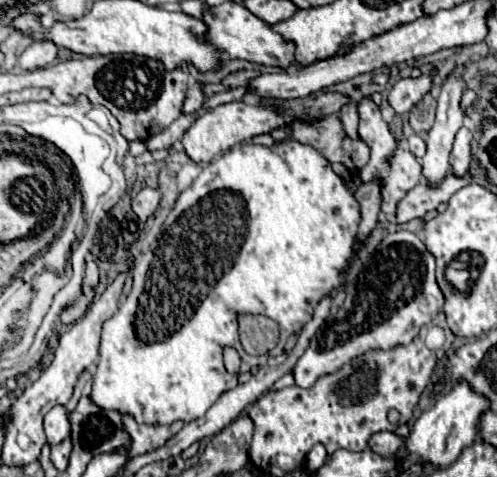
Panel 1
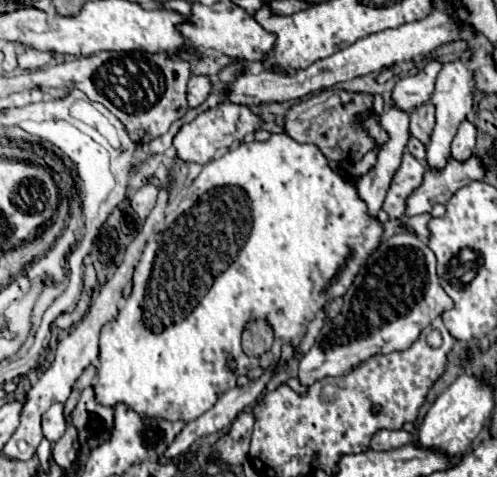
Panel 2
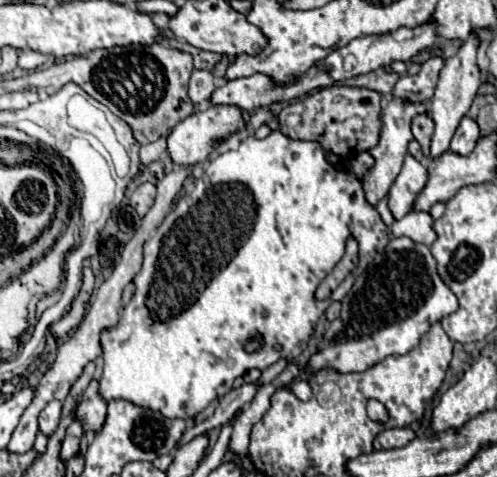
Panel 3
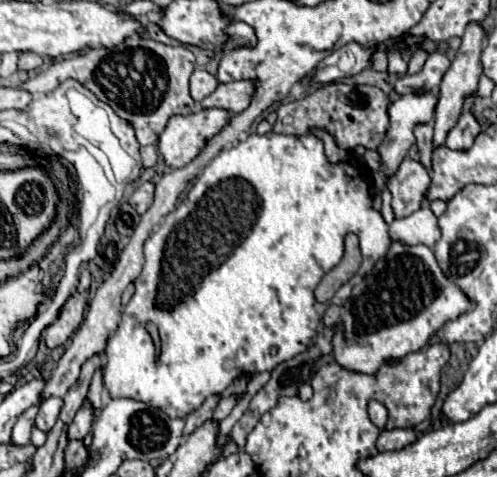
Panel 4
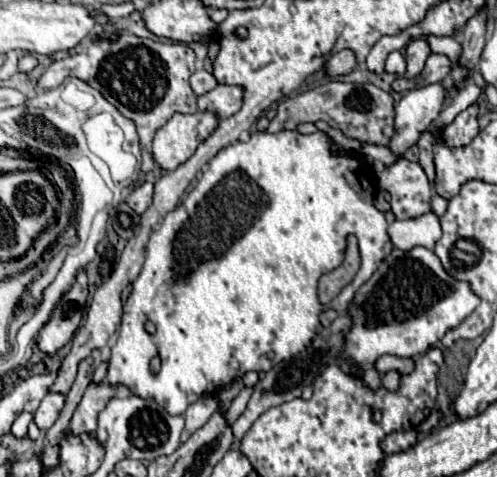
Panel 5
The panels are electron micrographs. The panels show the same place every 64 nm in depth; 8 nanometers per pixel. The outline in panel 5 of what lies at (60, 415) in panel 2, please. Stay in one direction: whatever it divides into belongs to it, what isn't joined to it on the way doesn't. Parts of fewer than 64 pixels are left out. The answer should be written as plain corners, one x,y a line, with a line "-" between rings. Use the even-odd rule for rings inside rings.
48,392
48,394
44,396
40,408
38,408
36,414
34,414
36,426
38,426
40,430
48,430
48,428
56,422
56,418
58,418
62,406
64,406
64,396
62,396
62,394

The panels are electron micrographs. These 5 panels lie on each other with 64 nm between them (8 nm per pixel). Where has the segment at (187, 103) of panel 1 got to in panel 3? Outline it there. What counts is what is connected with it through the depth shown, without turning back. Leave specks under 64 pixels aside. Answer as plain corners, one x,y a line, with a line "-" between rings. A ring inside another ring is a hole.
194,70
190,76
190,86
188,86
188,96
194,104
202,104
206,102
212,92
216,90
216,82
212,72
206,70

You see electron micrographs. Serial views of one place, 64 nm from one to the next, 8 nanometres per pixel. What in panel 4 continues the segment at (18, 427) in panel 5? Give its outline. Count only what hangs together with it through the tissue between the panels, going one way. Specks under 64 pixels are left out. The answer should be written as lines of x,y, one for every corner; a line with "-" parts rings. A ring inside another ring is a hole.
38,404
36,406
30,406
16,422
14,430
12,430
12,444
14,446
28,446
30,444
30,434
32,434
32,428
34,428
34,418
38,414

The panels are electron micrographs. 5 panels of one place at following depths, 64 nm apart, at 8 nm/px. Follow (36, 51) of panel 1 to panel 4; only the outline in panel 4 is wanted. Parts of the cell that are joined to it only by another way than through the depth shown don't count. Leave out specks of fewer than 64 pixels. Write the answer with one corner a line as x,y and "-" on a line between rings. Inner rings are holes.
22,52
22,54
20,54
20,60
18,60
18,70
30,72
30,70
40,68
42,62
44,62
44,60
42,60
40,54
34,54
34,52

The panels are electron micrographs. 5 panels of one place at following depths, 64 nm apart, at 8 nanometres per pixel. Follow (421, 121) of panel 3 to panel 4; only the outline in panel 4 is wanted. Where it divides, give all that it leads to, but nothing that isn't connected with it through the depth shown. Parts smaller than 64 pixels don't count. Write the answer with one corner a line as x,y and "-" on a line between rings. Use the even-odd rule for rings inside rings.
416,124
414,128
414,136
416,136
416,144
420,150
420,162
430,170
430,158
432,158
432,124

